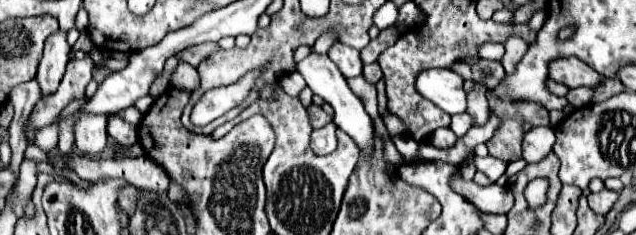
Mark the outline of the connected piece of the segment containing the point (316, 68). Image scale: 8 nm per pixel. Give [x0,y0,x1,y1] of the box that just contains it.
[297,52,373,152]

